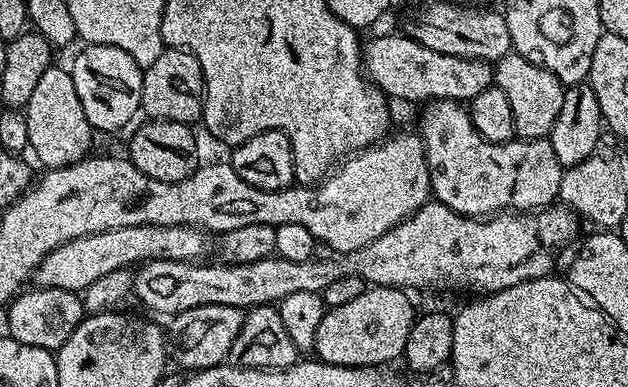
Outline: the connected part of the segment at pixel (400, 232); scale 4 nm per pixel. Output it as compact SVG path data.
M429 201L407 219L401 220L389 233L381 233L377 241L361 245L361 249L332 254L332 259L316 257L309 261L285 261L278 257L252 263L226 262L225 267L202 267L199 261L182 263L172 259L152 259L134 272L134 298L139 298L151 311L174 317L182 311L201 305L233 305L250 309L278 304L289 293L322 293L329 285L345 277L357 277L372 287L464 287L471 293L494 293L509 289L530 279L546 279L555 267L555 250L578 240L581 220L569 207L552 205L534 213L500 213L490 217L459 215L438 201Z

